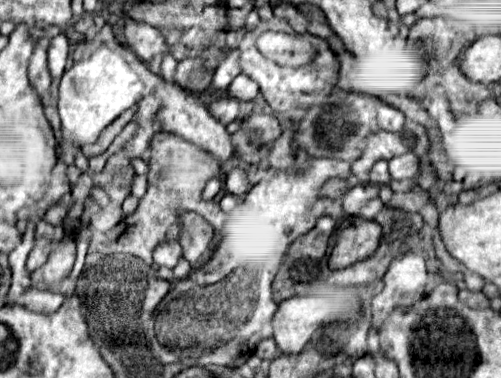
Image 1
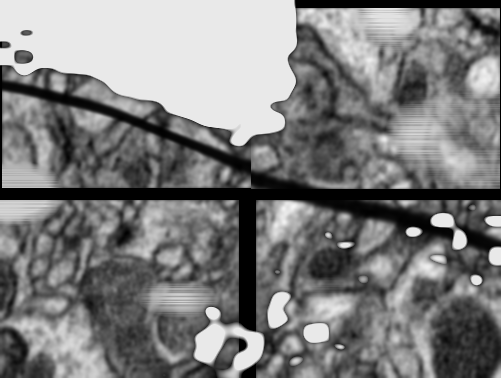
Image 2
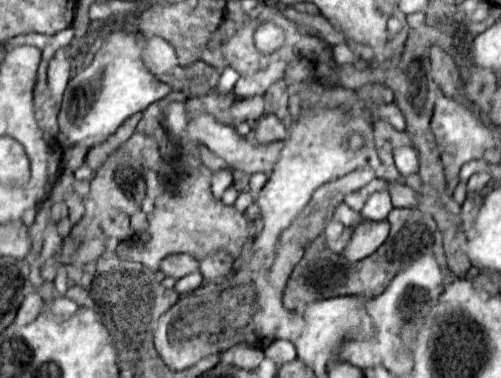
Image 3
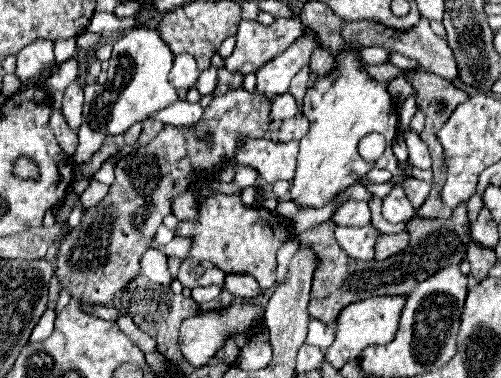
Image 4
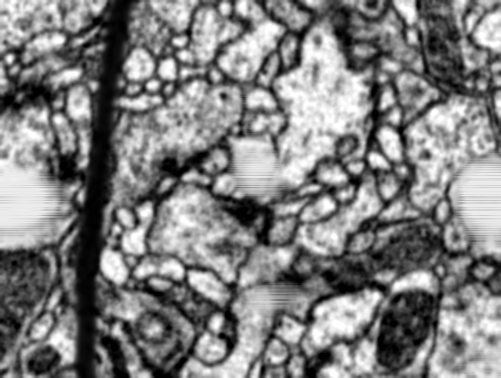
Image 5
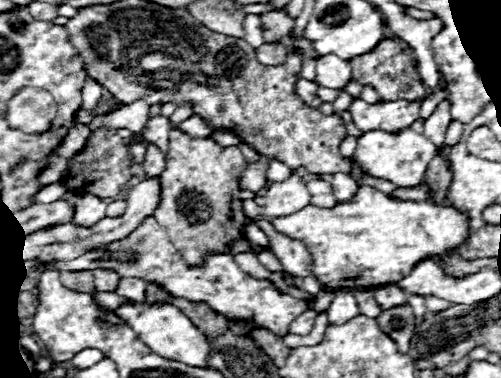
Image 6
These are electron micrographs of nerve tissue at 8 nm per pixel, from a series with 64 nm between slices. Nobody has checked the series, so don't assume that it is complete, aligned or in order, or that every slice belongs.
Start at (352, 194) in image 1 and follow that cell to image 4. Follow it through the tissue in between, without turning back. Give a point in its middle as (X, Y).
(360, 192)

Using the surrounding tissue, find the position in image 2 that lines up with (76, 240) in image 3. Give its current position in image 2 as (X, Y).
(67, 239)

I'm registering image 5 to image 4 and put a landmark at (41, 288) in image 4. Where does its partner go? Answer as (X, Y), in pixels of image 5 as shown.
(46, 283)

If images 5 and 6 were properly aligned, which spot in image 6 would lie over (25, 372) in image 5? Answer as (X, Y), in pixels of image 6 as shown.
(0, 12)

